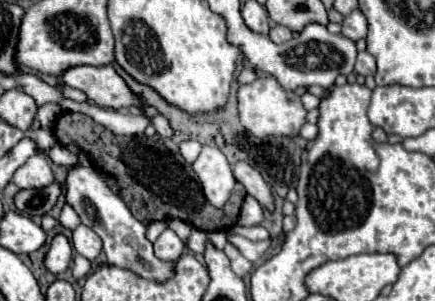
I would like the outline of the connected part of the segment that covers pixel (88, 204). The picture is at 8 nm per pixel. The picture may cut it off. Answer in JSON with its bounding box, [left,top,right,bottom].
[65,165,173,281]

